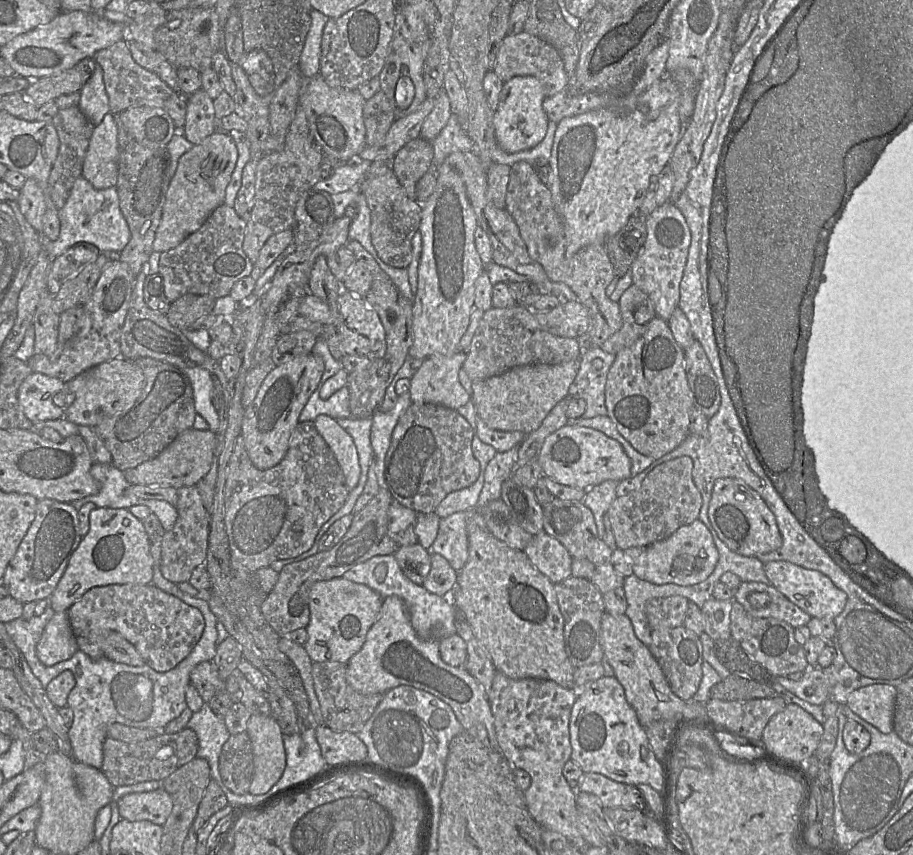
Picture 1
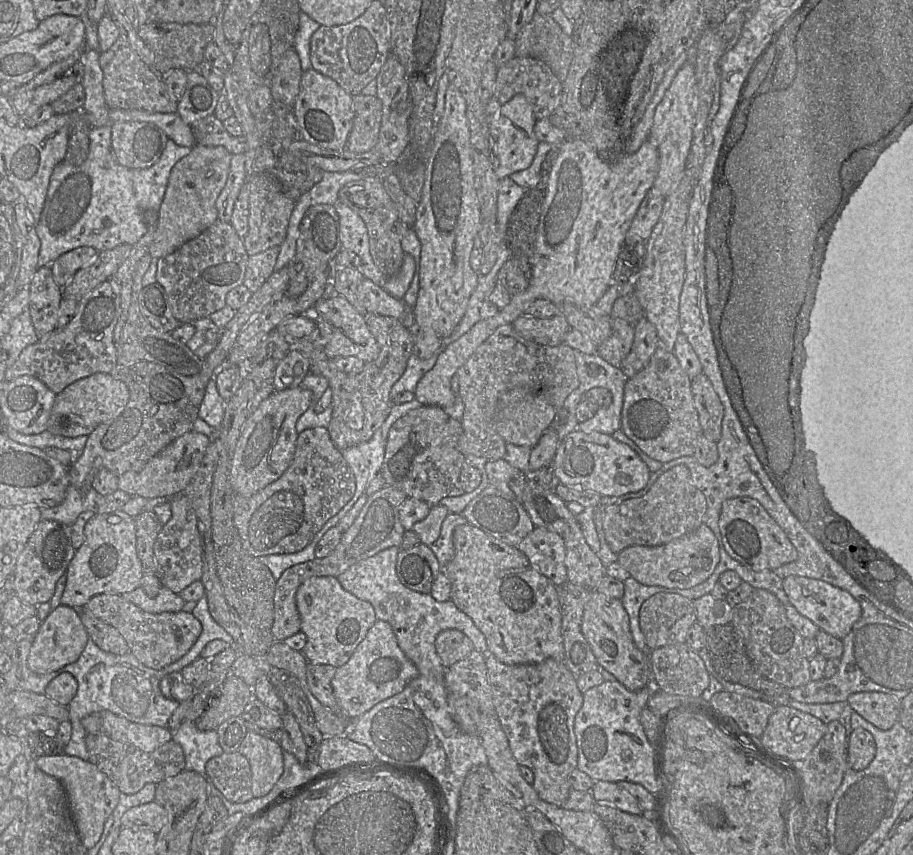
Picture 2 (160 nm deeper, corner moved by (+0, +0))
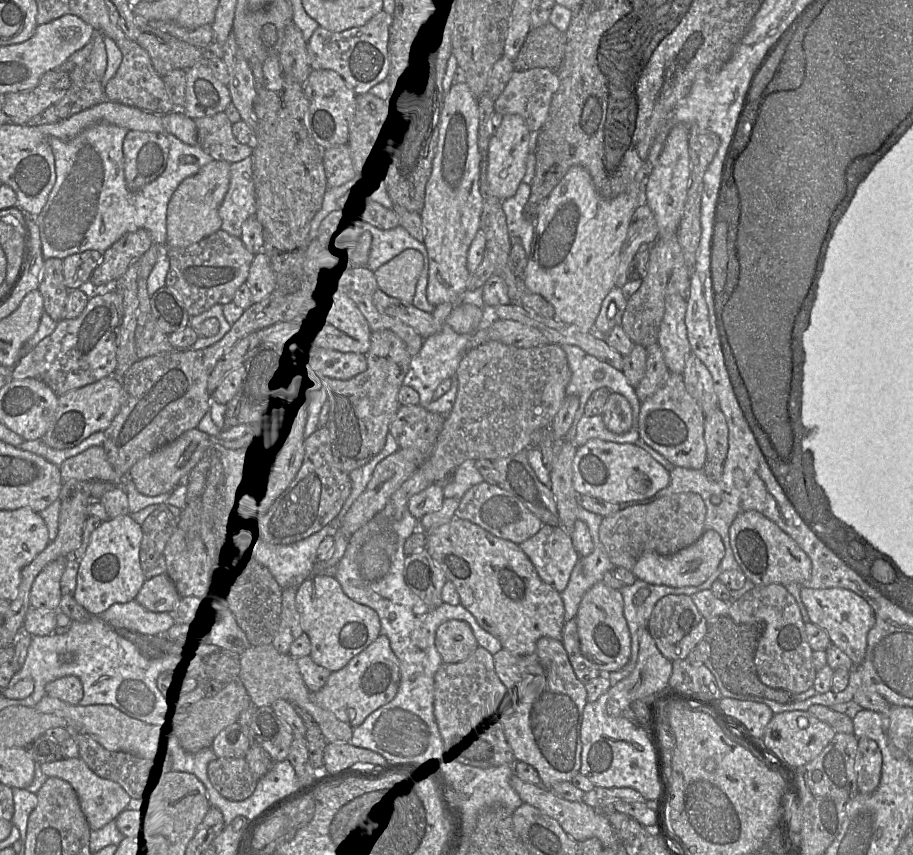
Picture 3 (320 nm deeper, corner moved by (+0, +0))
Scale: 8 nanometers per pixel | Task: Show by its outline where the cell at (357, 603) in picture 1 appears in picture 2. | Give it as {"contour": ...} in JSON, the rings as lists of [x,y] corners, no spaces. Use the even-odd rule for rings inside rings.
{"contour":[[[333,576],[306,579],[296,592],[296,605],[308,636],[303,654],[313,664],[343,666],[377,620],[373,606],[346,591]]]}

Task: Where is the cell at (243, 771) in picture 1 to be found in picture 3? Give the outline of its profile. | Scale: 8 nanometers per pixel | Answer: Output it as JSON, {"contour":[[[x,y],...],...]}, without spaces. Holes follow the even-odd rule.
{"contour":[[[218,758],[210,762],[208,777],[215,790],[232,802],[242,802],[251,797],[258,782],[244,758]]]}

